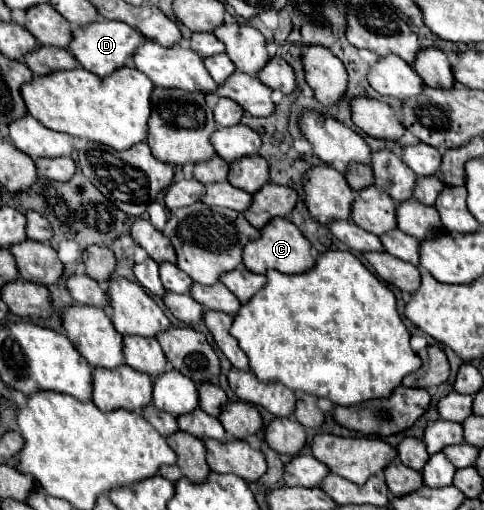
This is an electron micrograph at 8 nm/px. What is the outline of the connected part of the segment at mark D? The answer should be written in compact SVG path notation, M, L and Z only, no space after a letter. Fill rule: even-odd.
M97 20L95 24L85 28L73 28L73 40L69 44L69 52L77 58L77 62L85 70L97 74L99 78L105 78L105 76L111 76L115 70L127 66L127 62L133 60L133 54L137 52L137 48L143 44L145 44L145 38L125 22Z

